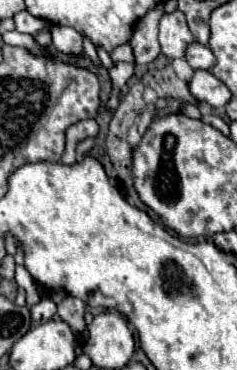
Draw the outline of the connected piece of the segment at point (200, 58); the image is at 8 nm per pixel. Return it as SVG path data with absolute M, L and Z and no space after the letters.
M192 41L192 45L188 45L186 61L192 69L210 69L216 63L212 51L206 45L200 45L198 41Z

